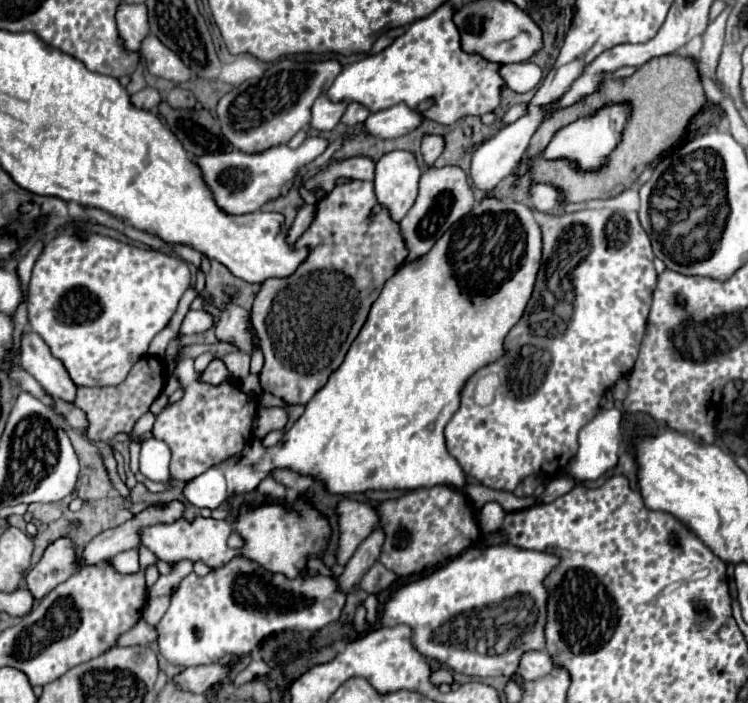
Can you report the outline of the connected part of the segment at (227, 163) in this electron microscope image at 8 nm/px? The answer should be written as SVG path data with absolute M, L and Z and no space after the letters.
M308 136L296 150L288 148L286 144L272 146L258 154L246 154L242 150L234 150L228 154L200 156L196 158L196 164L200 164L204 172L204 180L208 180L208 186L216 196L216 204L220 204L224 212L244 214L244 212L260 210L268 200L286 196L294 186L294 180L298 178L298 170L304 164L318 158L328 148L328 144L330 142L322 136Z

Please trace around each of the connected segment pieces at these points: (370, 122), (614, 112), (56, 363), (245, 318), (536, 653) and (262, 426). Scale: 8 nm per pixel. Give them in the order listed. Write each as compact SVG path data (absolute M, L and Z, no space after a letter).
M424 100L418 108L408 108L406 104L396 104L382 112L374 112L366 120L366 130L378 138L398 138L414 128L418 128L424 120L422 112L426 112L434 102Z
M612 104L612 106L596 112L596 116L588 116L588 120L576 120L576 124L568 124L568 128L562 128L552 138L552 142L544 150L544 156L574 160L578 164L578 168L584 172L588 172L592 168L602 168L606 164L606 156L620 142L620 132L624 130L626 116L628 116L628 108L624 108L624 104Z
M28 332L28 336L24 336L20 366L32 374L50 396L66 402L72 402L76 398L76 384L72 382L62 360L54 358L46 342L34 332Z
M228 304L222 310L222 316L216 324L216 336L218 336L218 340L232 342L246 354L252 354L256 350L256 344L252 342L256 332L250 330L250 314L248 314L248 310L240 308L240 306Z
M530 650L524 652L520 658L518 674L522 680L538 680L546 676L552 670L552 662L548 660L548 654L544 650Z
M258 408L256 412L256 418L254 418L254 436L258 438L264 438L268 432L272 430L280 430L284 428L288 416L286 416L286 410L284 408Z

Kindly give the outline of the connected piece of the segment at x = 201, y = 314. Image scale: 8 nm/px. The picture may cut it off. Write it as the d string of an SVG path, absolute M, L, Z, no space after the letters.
M188 310L188 314L184 316L180 334L198 334L198 332L206 332L208 328L212 328L214 320L206 310Z

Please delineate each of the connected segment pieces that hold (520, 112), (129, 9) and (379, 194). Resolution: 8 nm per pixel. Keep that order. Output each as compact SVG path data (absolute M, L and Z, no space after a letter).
M528 102L514 104L514 106L510 106L510 108L506 110L506 114L500 118L500 124L502 124L502 126L508 126L508 124L516 122L518 118L522 118L526 112L528 112Z
M122 4L116 20L120 36L124 36L124 44L128 44L128 50L140 50L142 40L150 34L146 4Z
M396 150L396 152L384 154L376 164L376 176L374 176L374 194L378 200L376 210L386 208L390 212L390 218L394 222L400 222L416 200L418 180L420 180L420 168L416 164L416 158L410 152Z

